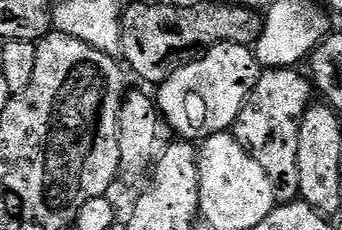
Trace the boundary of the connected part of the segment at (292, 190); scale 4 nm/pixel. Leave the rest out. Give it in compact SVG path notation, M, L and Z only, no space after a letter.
M292 67L271 68L262 71L257 85L245 100L239 118L233 123L232 133L263 166L267 178L271 178L273 193L277 204L289 204L301 195L299 190L299 126L305 117L305 111L311 107L315 89L304 75Z

